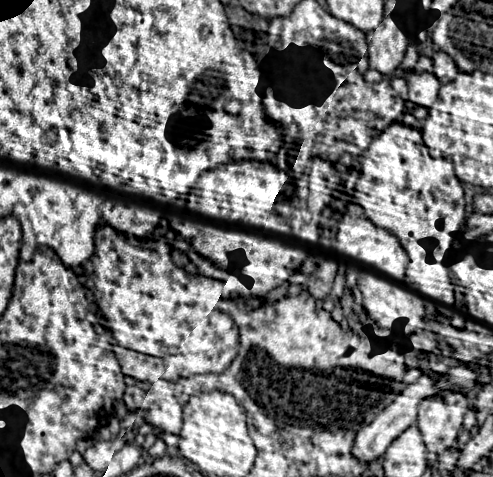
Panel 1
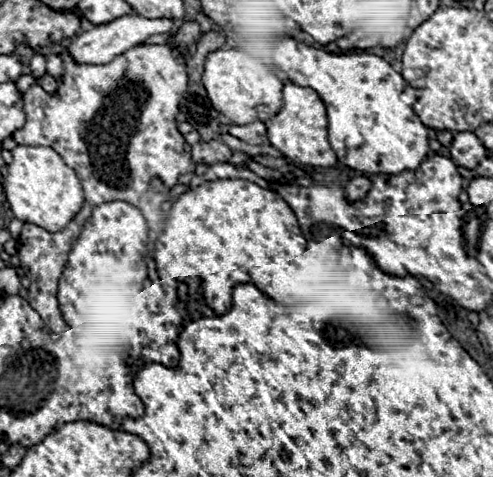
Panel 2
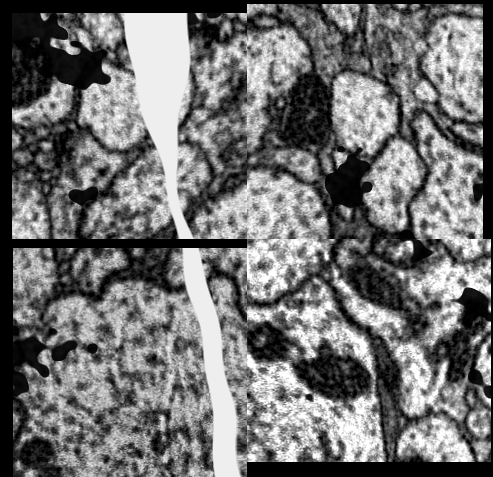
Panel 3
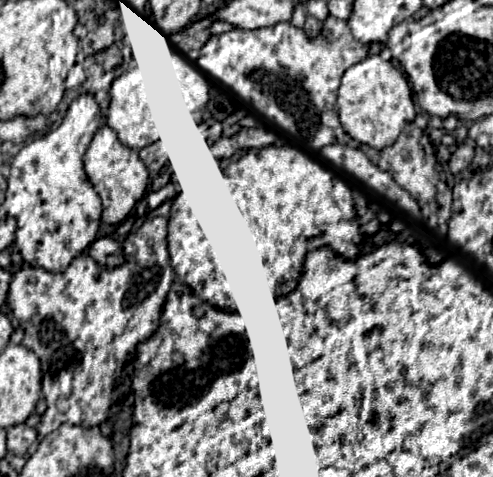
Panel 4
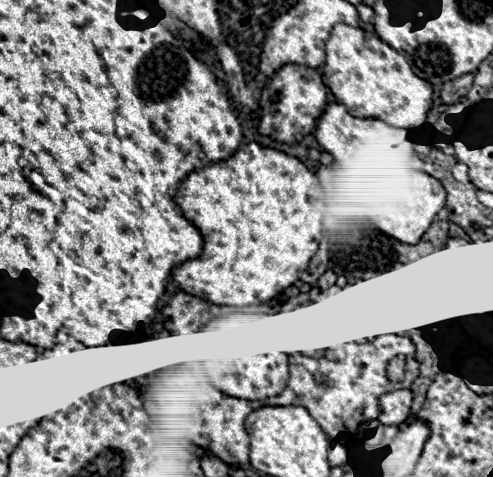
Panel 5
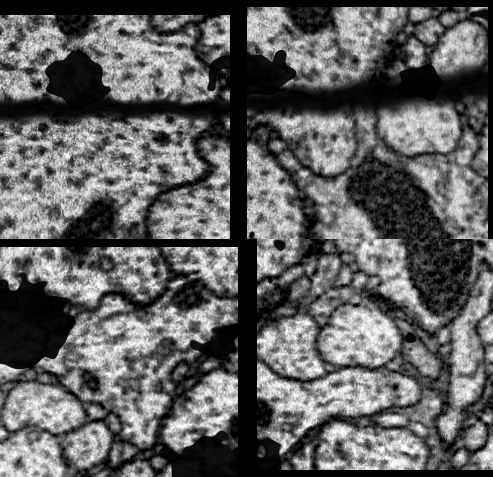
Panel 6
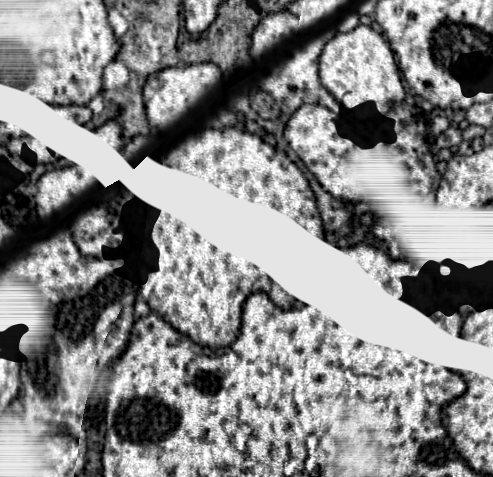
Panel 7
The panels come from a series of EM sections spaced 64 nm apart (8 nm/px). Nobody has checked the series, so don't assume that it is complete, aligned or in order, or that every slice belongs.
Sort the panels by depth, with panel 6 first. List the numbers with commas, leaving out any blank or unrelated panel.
6, 1, 2, 4, 3, 7, 5

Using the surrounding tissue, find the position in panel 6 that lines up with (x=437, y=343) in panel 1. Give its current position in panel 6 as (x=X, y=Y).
(x=420, y=364)

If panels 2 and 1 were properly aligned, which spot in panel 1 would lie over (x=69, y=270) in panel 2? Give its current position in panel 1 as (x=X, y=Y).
(x=169, y=348)

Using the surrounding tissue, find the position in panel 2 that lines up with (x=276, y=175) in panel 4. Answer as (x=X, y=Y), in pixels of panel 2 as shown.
(x=205, y=209)

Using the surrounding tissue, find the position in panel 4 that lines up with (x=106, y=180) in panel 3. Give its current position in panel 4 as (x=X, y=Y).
(x=393, y=178)

